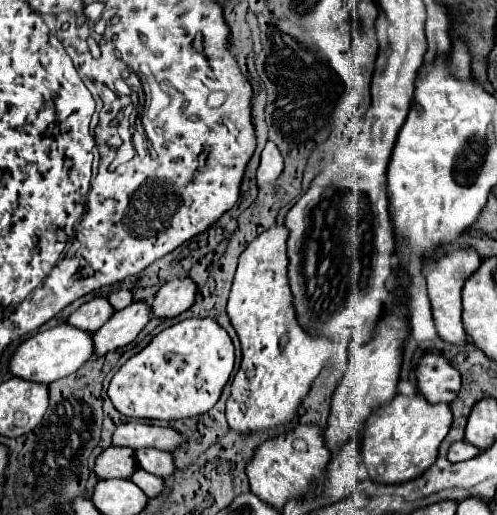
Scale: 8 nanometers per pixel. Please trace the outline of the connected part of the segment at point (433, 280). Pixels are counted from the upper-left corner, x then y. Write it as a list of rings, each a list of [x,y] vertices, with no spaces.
[[[457,249],[439,257],[433,263],[433,267],[427,271],[427,289],[429,289],[431,307],[433,307],[435,327],[439,337],[447,343],[467,343],[467,333],[461,323],[461,289],[463,289],[463,283],[477,271],[479,263],[481,263],[481,257],[477,255],[475,249]]]

